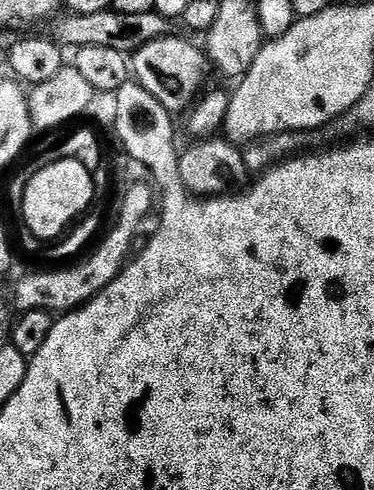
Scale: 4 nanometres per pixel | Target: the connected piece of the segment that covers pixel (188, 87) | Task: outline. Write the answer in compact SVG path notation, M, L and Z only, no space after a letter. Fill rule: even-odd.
M173 33L158 41L150 41L150 45L142 45L142 49L138 49L130 59L130 71L135 82L156 97L171 113L187 112L195 104L205 90L204 82L210 72L205 48L195 47L190 40L179 39L178 35Z

